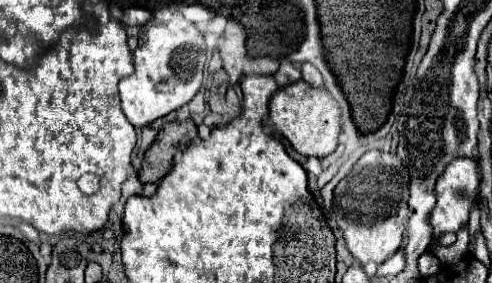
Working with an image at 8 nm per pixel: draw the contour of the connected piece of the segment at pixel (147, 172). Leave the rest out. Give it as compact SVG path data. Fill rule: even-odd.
M191 119L185 123L167 123L161 133L157 135L155 143L147 149L143 167L139 171L139 181L141 183L157 183L163 179L173 163L173 155L177 151L177 145L187 145L197 137L197 127Z

